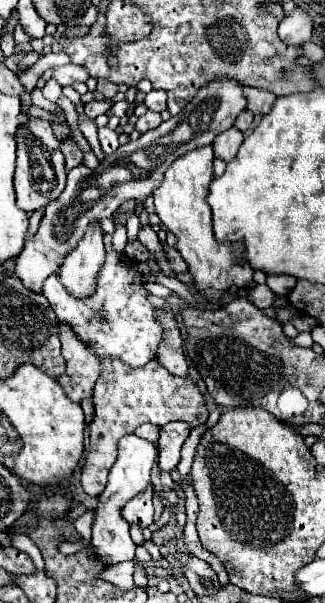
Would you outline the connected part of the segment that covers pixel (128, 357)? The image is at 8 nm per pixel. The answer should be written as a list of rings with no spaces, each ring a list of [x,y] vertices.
[[[104,235],[106,245],[106,263],[98,275],[96,293],[88,299],[74,299],[68,291],[64,291],[60,279],[54,275],[44,283],[44,297],[50,301],[60,321],[66,321],[78,337],[98,355],[98,357],[118,357],[130,367],[142,367],[150,359],[154,359],[162,327],[154,317],[154,307],[146,299],[148,291],[142,283],[142,275],[136,271],[136,265],[124,261],[112,249],[112,235]]]

